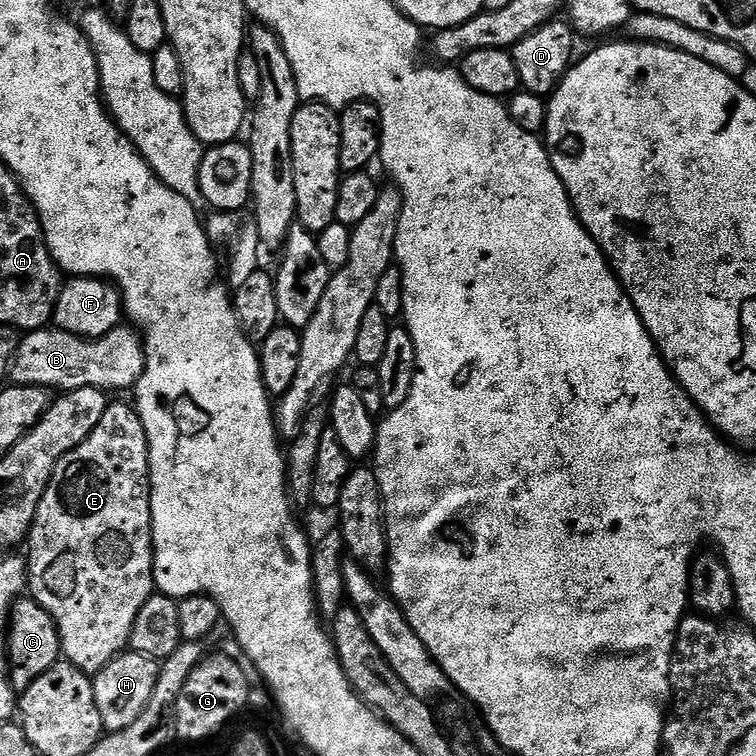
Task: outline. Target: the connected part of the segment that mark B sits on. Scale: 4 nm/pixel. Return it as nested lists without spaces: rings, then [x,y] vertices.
[[[45,326],[29,331],[19,341],[16,356],[12,359],[10,380],[13,385],[26,388],[60,388],[56,390],[64,392],[79,388],[103,388],[105,392],[115,394],[123,388],[135,389],[143,372],[144,342],[135,327],[121,326],[110,330],[110,334],[102,338],[87,340],[61,332],[55,326]]]

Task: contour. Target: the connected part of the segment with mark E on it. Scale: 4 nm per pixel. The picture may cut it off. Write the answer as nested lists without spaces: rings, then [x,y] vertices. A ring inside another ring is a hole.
[[[109,403],[106,414],[102,414],[102,422],[94,426],[94,430],[74,450],[70,450],[54,466],[54,474],[38,502],[36,517],[32,528],[28,531],[26,541],[26,559],[28,562],[28,587],[31,599],[36,600],[50,614],[56,623],[60,635],[60,651],[67,663],[73,664],[78,670],[95,674],[104,669],[115,656],[129,647],[130,630],[134,626],[134,618],[138,618],[138,610],[154,594],[154,581],[152,579],[152,515],[150,514],[150,482],[148,481],[148,443],[146,430],[142,426],[140,416],[131,403]]]

